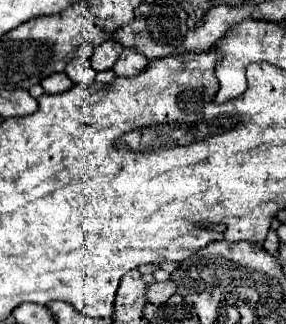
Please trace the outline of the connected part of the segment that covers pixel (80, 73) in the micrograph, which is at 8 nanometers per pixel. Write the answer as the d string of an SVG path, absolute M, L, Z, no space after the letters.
M77 58L73 60L67 68L65 68L65 74L75 82L75 84L85 84L85 86L91 86L95 82L95 70L91 68L91 60L83 60L83 58Z

